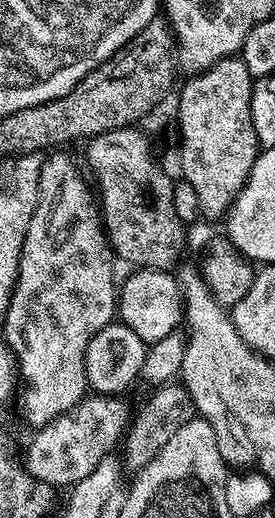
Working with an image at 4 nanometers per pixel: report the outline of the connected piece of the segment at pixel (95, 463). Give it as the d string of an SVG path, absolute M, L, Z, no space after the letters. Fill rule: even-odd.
M89 395L84 401L79 402L74 409L67 411L63 415L59 415L51 423L40 426L36 430L37 433L29 441L29 446L23 449L23 464L25 470L35 479L39 479L52 485L60 487L72 487L78 481L87 479L87 475L91 475L91 471L95 471L95 467L99 467L99 463L104 457L110 456L114 452L113 448L118 448L119 442L124 438L131 424L131 409L113 395Z

